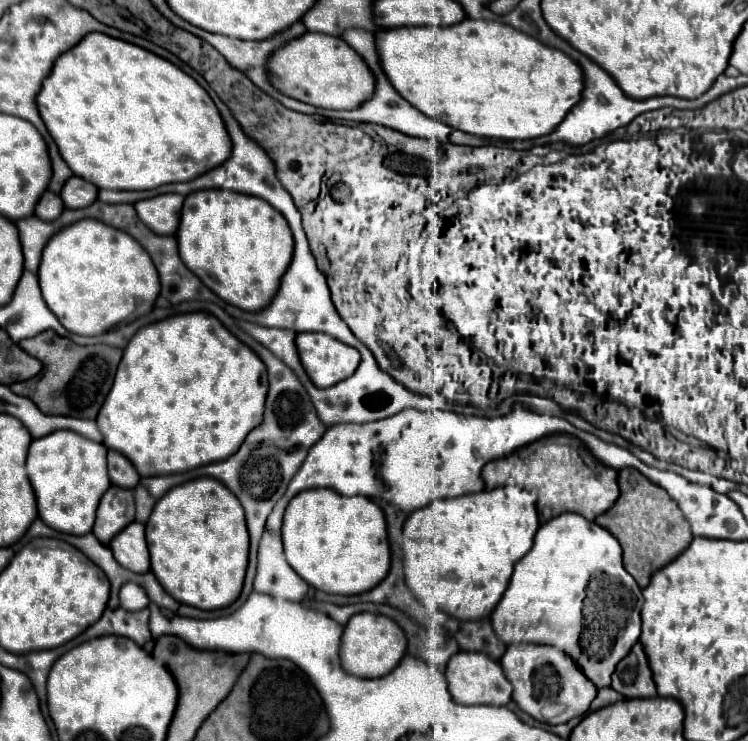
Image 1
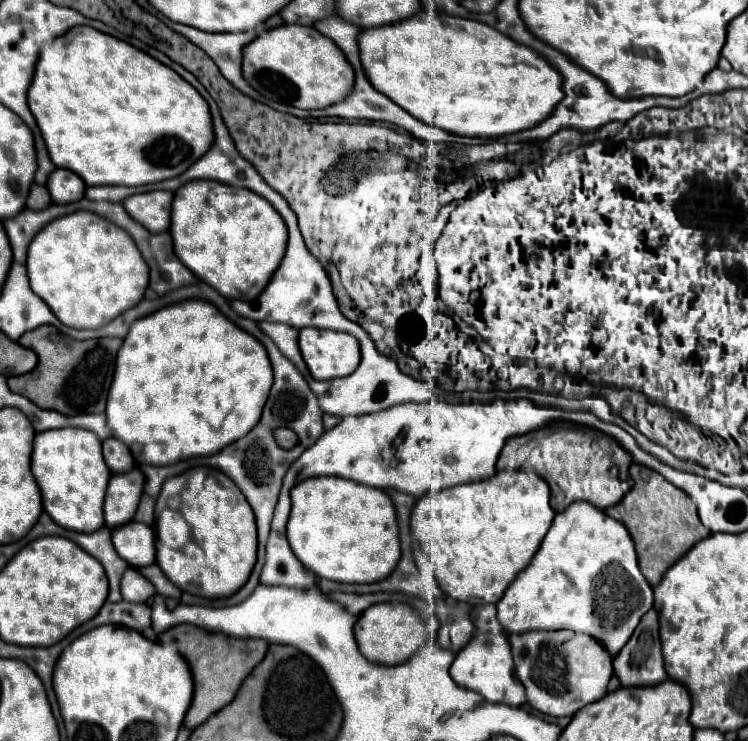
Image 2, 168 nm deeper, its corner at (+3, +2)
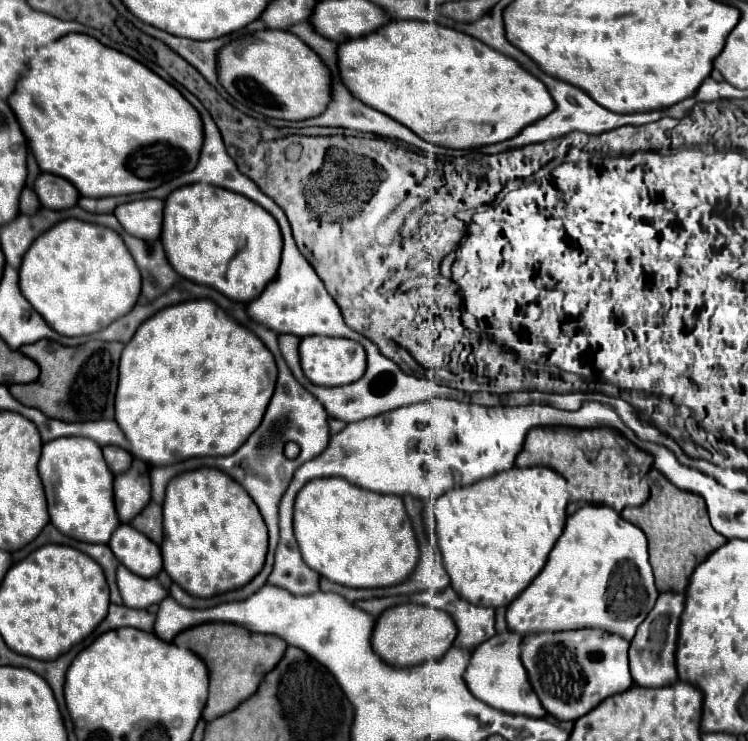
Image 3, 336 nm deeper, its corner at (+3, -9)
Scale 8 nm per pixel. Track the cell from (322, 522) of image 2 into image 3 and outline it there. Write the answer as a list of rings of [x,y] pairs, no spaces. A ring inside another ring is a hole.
[[[341,477],[313,479],[309,481],[295,499],[293,531],[299,543],[303,561],[313,567],[321,577],[345,585],[345,587],[389,587],[405,581],[417,565],[419,545],[405,513],[403,499],[397,495],[381,495],[367,489],[349,485]]]

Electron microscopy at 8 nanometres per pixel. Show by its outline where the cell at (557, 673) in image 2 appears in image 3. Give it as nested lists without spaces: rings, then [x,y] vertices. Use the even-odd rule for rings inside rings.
[[[605,631],[541,633],[523,639],[521,661],[545,711],[559,721],[575,721],[593,711],[603,699],[633,685],[633,679],[629,679],[627,649],[629,643],[625,639],[617,639],[617,635]]]

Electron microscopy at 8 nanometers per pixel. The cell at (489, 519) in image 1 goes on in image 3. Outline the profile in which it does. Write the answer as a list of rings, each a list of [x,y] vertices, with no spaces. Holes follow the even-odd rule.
[[[547,467],[509,469],[497,473],[473,487],[447,491],[427,507],[427,515],[435,519],[433,531],[443,555],[443,567],[451,579],[455,593],[479,607],[507,607],[543,569],[549,551],[559,539],[565,525],[567,483],[561,475]]]

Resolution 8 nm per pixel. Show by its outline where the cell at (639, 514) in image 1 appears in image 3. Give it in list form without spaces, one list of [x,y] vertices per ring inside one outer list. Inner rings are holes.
[[[659,471],[647,473],[651,495],[639,507],[629,507],[621,511],[621,517],[633,525],[637,525],[649,541],[649,563],[653,567],[655,585],[661,593],[673,591],[683,593],[689,583],[689,575],[693,569],[715,549],[719,549],[727,539],[717,535],[709,523],[705,501],[699,495],[685,493],[673,487]]]

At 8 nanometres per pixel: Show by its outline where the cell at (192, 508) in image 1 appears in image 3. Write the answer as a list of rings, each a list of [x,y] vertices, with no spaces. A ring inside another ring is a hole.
[[[197,469],[171,479],[163,503],[163,569],[193,597],[213,597],[247,585],[265,563],[267,527],[247,495],[229,475]]]

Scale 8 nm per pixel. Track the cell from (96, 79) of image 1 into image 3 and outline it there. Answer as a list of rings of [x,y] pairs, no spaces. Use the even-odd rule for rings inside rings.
[[[69,33],[41,49],[37,49],[27,63],[27,71],[25,75],[19,79],[15,93],[9,97],[9,105],[13,109],[13,113],[19,119],[19,125],[29,141],[29,147],[33,149],[33,155],[41,167],[41,171],[45,173],[53,173],[53,175],[61,175],[65,179],[69,179],[77,191],[83,197],[109,197],[109,195],[131,195],[131,193],[143,193],[149,189],[157,189],[159,185],[163,185],[165,181],[171,181],[183,173],[189,173],[195,169],[197,161],[199,161],[199,153],[201,153],[201,139],[203,139],[203,123],[201,117],[197,113],[197,109],[173,87],[169,85],[165,79],[161,79],[159,75],[155,75],[151,69],[147,69],[143,63],[131,59],[129,55],[115,51],[111,47],[105,47],[103,43],[99,43],[95,37],[83,35],[83,33]]]

